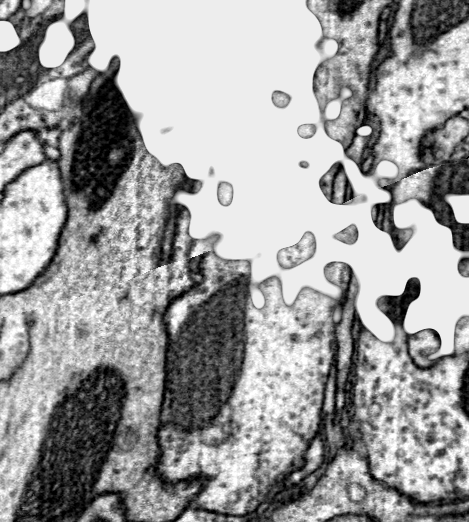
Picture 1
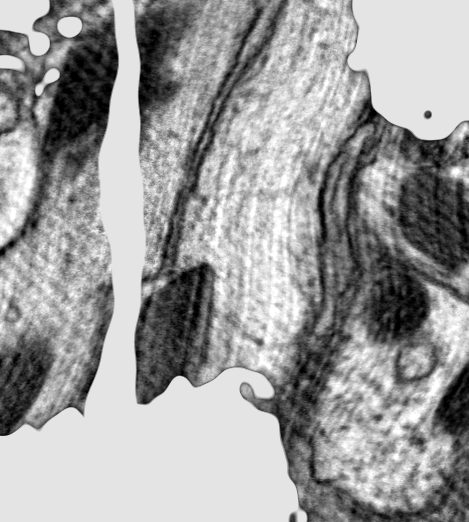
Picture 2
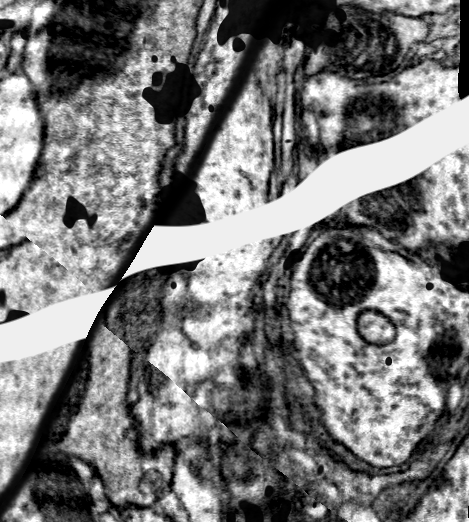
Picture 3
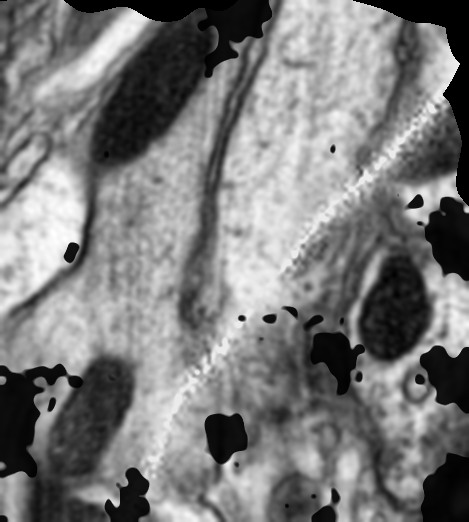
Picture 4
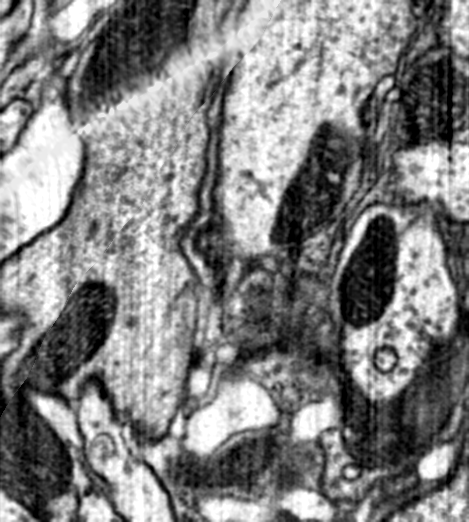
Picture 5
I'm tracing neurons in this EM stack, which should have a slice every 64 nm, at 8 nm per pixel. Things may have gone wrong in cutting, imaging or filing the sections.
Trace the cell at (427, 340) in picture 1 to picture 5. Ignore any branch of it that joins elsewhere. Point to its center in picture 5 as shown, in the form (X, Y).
(386, 360)

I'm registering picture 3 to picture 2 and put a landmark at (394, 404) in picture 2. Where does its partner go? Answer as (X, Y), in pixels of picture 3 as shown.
(371, 362)

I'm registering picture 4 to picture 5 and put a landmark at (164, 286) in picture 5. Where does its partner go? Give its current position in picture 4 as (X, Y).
(177, 352)

